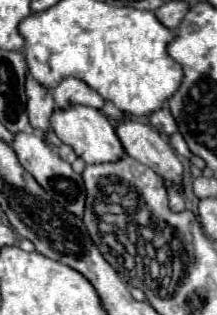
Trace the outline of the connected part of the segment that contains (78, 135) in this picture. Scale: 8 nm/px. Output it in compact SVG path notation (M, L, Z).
M83 105L69 107L69 109L55 109L51 117L51 129L65 145L73 147L77 157L81 157L85 163L109 163L109 161L119 161L121 157L127 157L115 133L115 127L99 109L83 107Z

